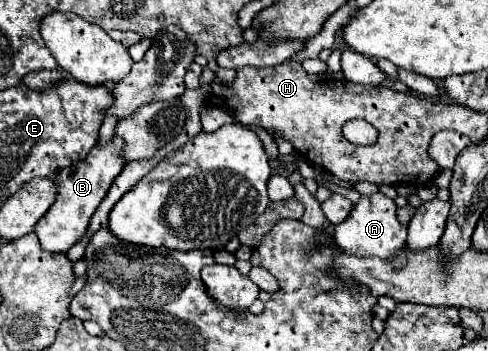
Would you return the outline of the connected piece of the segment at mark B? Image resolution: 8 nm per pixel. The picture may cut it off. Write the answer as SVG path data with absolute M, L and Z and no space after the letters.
M114 136L106 148L94 146L84 160L58 172L58 176L56 176L58 178L58 200L36 224L36 236L38 236L42 250L54 252L54 254L64 254L78 240L82 240L86 236L92 214L96 212L96 208L104 200L110 184L114 182L114 178L120 174L120 170L124 166L120 150L122 150L122 140Z

